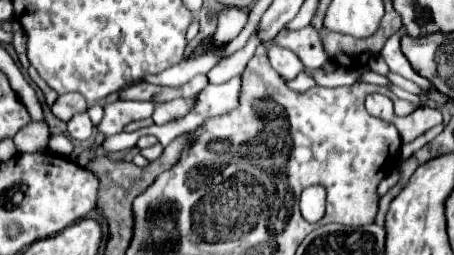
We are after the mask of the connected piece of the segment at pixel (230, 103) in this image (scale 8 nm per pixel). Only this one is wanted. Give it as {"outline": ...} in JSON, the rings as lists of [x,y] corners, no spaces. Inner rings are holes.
{"outline":[[[236,80],[222,84],[222,86],[206,86],[202,92],[194,96],[196,102],[186,116],[172,120],[168,124],[162,124],[162,126],[152,124],[144,128],[142,132],[156,136],[162,146],[168,146],[176,136],[182,136],[194,130],[210,116],[220,116],[220,114],[234,110],[238,106],[238,94],[240,94],[240,84]]]}

